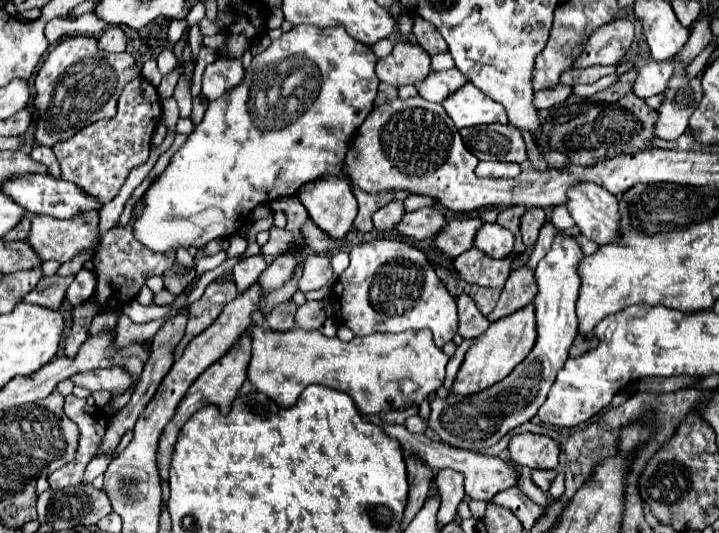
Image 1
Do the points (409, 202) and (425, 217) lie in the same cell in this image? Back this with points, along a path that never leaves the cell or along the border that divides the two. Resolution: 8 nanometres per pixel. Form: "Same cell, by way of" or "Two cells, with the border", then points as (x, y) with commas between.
Two cells, with the border (405, 212), (415, 212), (416, 210), (420, 210), (420, 208), (428, 208), (428, 206), (436, 205)

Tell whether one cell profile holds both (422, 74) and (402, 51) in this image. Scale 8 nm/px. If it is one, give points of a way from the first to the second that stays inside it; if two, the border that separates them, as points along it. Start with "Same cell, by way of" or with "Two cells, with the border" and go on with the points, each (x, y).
Same cell, by way of (409, 64)

